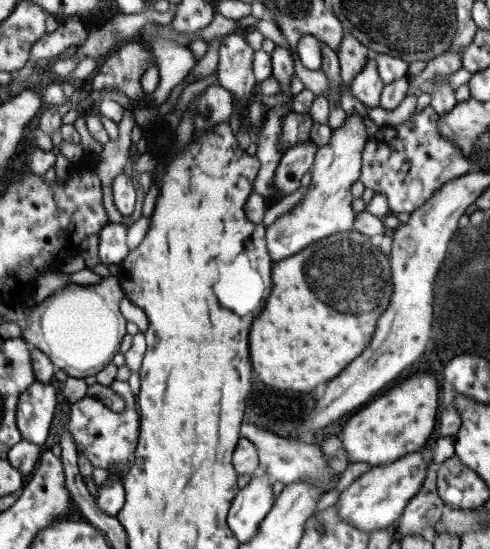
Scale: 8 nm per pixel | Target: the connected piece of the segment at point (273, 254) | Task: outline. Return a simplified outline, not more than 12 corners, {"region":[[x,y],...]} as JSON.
{"region":[[353,113],[316,147],[303,197],[264,228],[273,262],[353,230],[367,139]]}

